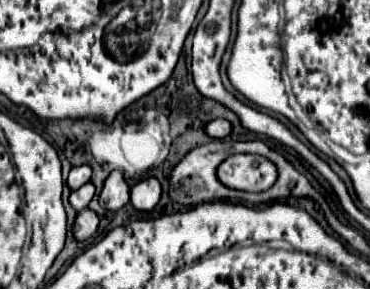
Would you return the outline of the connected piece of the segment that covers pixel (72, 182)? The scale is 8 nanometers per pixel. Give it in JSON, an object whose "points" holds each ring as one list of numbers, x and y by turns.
{"points":[[88,164,72,166,72,170,68,174,68,186,70,186,70,190,78,190,86,182,90,182,90,176,92,176,92,168]]}

